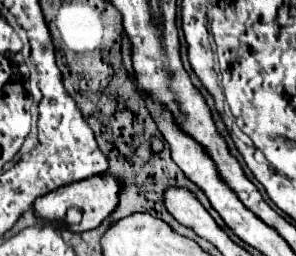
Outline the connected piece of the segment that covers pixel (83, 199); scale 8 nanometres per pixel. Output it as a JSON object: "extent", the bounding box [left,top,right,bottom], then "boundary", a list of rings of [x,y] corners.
{"extent":[32,175,120,233],"boundary":[[[96,175],[96,177],[88,177],[84,181],[76,181],[72,185],[64,185],[40,199],[34,201],[32,205],[32,211],[38,219],[42,219],[44,223],[50,223],[54,219],[64,219],[68,207],[74,207],[74,209],[80,209],[82,213],[82,221],[76,223],[76,225],[68,225],[68,231],[72,233],[82,233],[82,231],[88,231],[88,229],[94,229],[98,227],[110,213],[112,209],[116,207],[116,201],[118,201],[118,191],[120,191],[120,185],[116,181],[116,177],[108,177],[108,175]]]}

